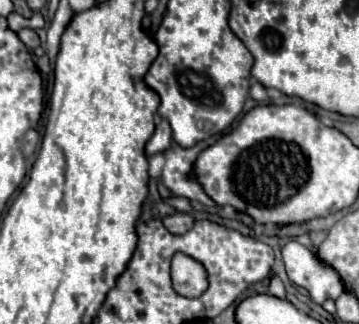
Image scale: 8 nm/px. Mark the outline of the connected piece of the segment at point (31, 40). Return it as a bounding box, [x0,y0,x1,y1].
[18,28,41,50]

